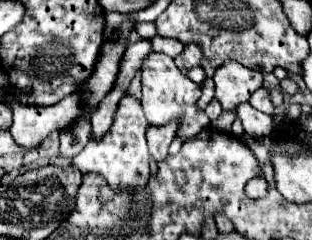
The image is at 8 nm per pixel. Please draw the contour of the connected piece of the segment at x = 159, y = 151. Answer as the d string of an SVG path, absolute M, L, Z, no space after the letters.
M167 123L165 127L149 127L147 129L147 143L149 143L149 153L153 155L155 161L161 161L167 155L167 149L171 141L177 135L177 123Z

